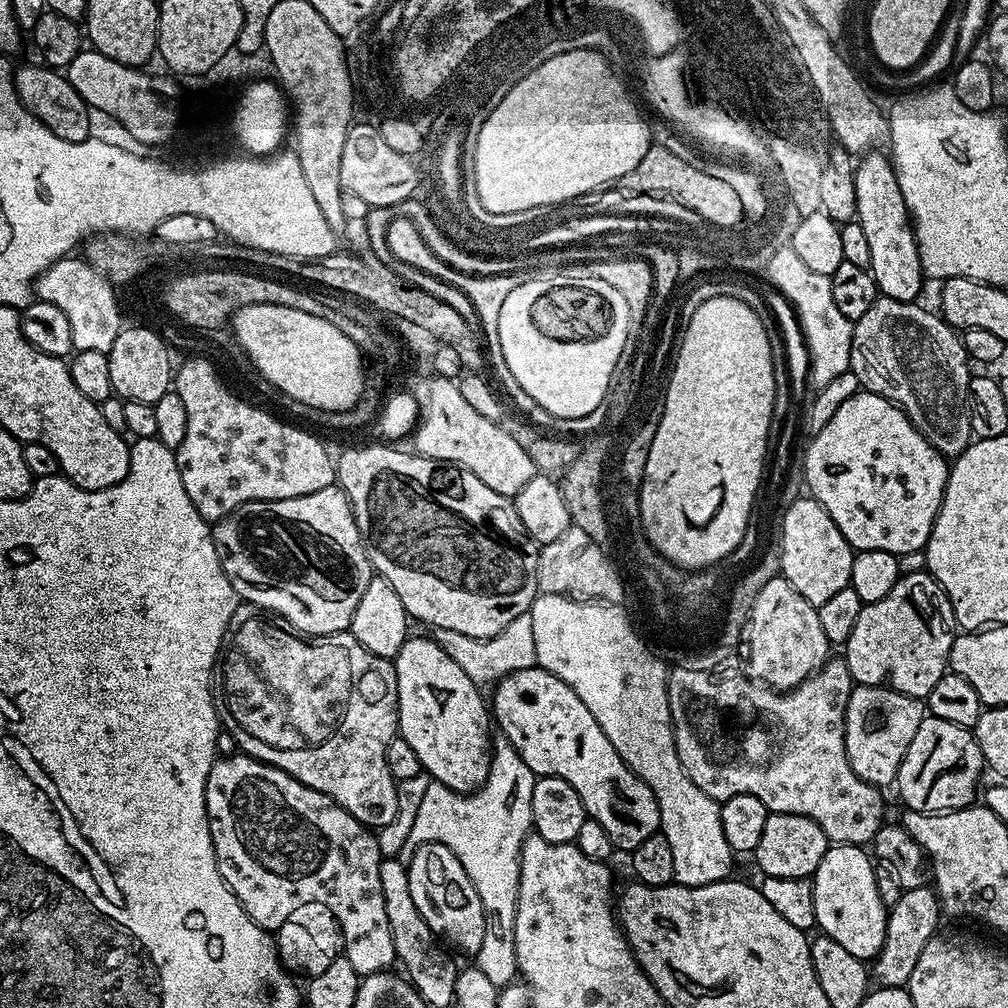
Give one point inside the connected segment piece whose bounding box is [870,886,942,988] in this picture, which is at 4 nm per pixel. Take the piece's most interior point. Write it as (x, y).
(912, 921)

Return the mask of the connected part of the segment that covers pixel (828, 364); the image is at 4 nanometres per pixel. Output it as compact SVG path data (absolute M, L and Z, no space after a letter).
M784 247L770 259L766 269L767 283L776 288L795 308L804 335L804 344L808 349L807 383L818 390L826 386L838 374L849 371L850 346L852 345L852 324L834 321L832 295L830 294L831 277L818 274L805 265L792 247Z

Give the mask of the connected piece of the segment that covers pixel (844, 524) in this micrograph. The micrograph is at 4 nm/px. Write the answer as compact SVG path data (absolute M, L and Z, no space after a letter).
M858 391L850 398L846 398L846 402L842 402L842 406L838 406L836 413L831 416L830 422L826 422L826 426L822 426L822 430L818 430L818 434L807 442L809 444L808 449L804 452L803 483L806 485L807 491L808 488L812 491L809 492L811 499L816 500L822 506L822 510L826 510L826 514L830 514L830 518L834 518L834 526L838 526L838 530L842 530L842 538L846 538L846 542L853 550L886 550L895 556L907 558L911 552L919 553L928 547L928 539L932 533L936 515L942 506L950 464L938 449L930 446L927 438L912 425L910 418L897 404L892 404L886 398L873 392Z

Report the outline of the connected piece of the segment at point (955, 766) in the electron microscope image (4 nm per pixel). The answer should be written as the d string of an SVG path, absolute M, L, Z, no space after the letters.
M928 714L922 726L918 726L918 734L914 734L914 742L910 742L906 758L902 758L895 787L900 788L905 809L913 812L952 812L955 808L969 807L975 796L977 799L980 771L983 773L985 768L982 750L978 750L976 737L969 729Z

